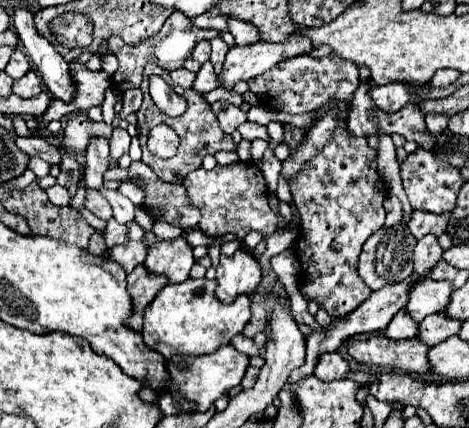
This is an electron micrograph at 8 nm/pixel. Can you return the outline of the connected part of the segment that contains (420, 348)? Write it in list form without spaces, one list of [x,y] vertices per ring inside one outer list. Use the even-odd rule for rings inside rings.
[[[381,334],[349,344],[349,354],[359,364],[387,366],[407,374],[427,374],[431,370],[427,352],[429,346],[419,338],[391,340]]]

